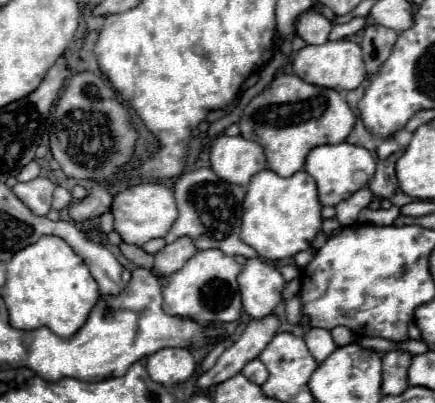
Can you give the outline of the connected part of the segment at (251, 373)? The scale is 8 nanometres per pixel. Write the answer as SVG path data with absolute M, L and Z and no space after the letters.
M252 359L250 363L246 363L246 367L242 369L242 375L256 385L262 385L268 379L268 371L266 371L264 363L258 359Z

